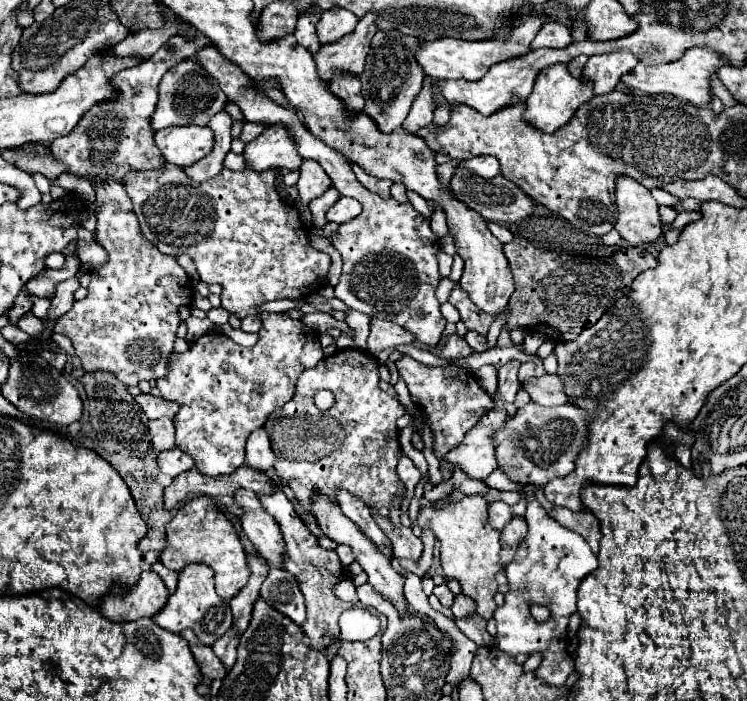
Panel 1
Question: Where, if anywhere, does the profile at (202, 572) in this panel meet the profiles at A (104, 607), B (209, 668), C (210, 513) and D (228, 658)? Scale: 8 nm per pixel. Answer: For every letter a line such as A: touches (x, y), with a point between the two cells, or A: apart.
A: touches (162, 606)
B: touches (195, 636)
C: touches (213, 576)
D: touches (221, 635)

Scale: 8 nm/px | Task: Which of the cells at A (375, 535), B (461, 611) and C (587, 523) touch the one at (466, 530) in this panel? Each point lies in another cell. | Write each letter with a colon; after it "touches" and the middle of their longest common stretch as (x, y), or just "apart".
A: apart
B: touches (471, 598)
C: apart

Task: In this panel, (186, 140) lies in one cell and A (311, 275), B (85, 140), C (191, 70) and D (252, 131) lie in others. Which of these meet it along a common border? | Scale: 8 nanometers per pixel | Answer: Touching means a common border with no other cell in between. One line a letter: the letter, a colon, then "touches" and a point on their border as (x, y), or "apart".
A: touches (175, 165)
B: touches (158, 148)
C: touches (181, 125)
D: apart

